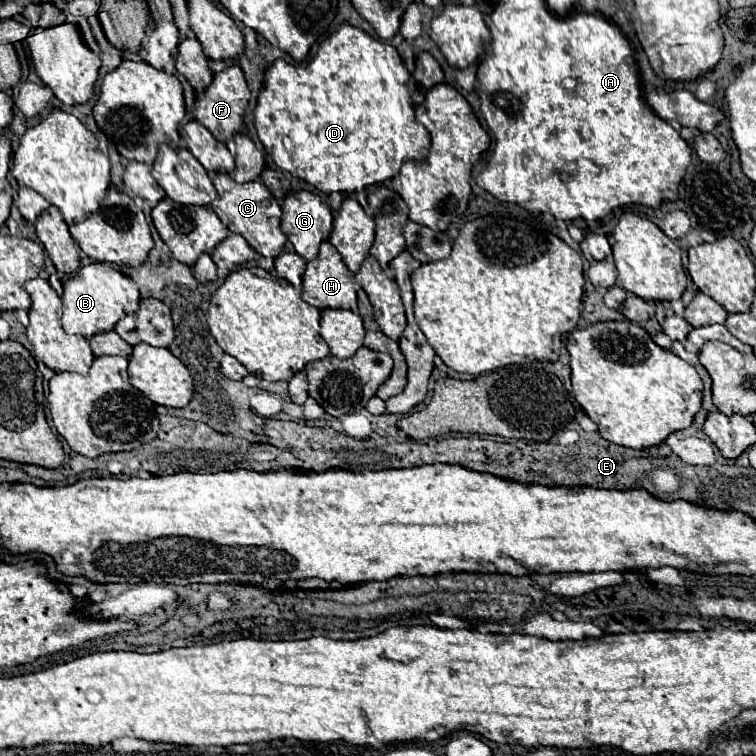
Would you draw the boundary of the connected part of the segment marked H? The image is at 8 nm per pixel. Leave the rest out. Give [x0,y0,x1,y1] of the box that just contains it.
[302,242,358,312]

